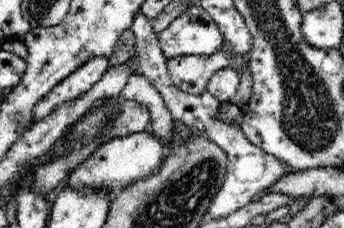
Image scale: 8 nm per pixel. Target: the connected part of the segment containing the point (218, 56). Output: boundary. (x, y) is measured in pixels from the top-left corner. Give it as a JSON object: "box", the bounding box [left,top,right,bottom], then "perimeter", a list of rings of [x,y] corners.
{"box":[166,41,235,95],"perimeter":[[[226,41],[219,52],[207,55],[179,55],[166,59],[169,78],[177,89],[198,95],[206,91],[211,75],[229,67],[235,56],[234,49]]]}

